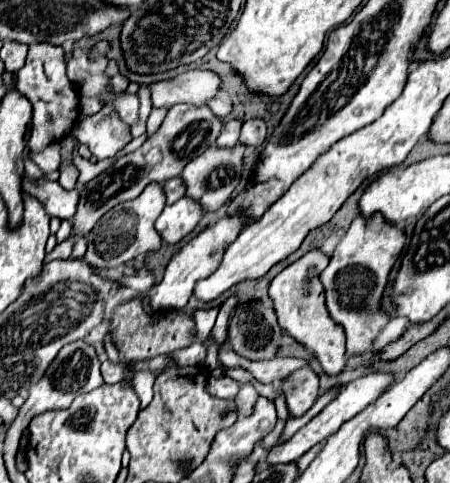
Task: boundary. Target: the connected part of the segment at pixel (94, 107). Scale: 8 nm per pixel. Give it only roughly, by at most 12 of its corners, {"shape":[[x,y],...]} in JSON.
{"shape":[[83,99],[79,112],[91,116],[103,108],[100,99]]}

